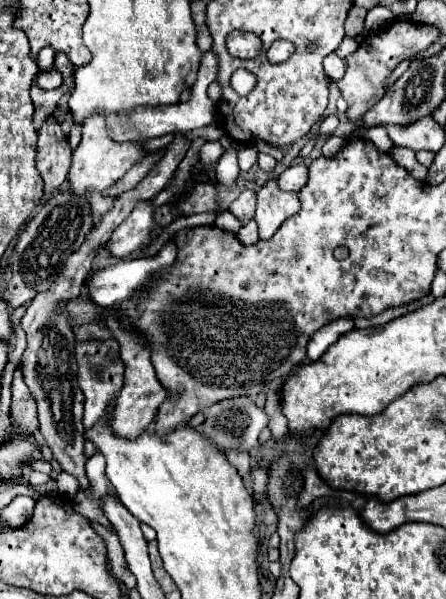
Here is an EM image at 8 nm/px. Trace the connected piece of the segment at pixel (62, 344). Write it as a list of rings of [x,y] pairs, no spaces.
[[[177,133],[173,143],[167,145],[165,155],[155,163],[155,167],[139,181],[139,185],[127,193],[121,193],[115,201],[113,207],[103,215],[101,223],[97,223],[85,243],[79,247],[79,251],[75,251],[67,261],[63,271],[59,273],[59,277],[55,279],[55,283],[43,291],[37,293],[35,299],[31,301],[27,313],[21,319],[21,327],[27,333],[27,349],[23,353],[23,381],[29,387],[35,403],[37,403],[37,415],[39,415],[39,425],[41,425],[41,433],[47,439],[53,457],[59,461],[61,469],[69,475],[73,475],[79,481],[79,489],[87,491],[89,489],[89,479],[85,475],[85,439],[83,439],[83,391],[79,387],[77,381],[77,359],[75,359],[75,335],[71,331],[69,319],[63,311],[63,305],[69,299],[79,297],[81,285],[87,279],[87,275],[91,273],[91,263],[95,253],[105,245],[105,241],[111,239],[111,233],[115,231],[115,227],[119,227],[129,213],[133,211],[137,201],[147,201],[151,197],[155,197],[163,185],[171,179],[171,175],[175,173],[177,165],[181,163],[181,159],[185,157],[187,149],[191,147],[191,141],[185,139],[183,133]]]

